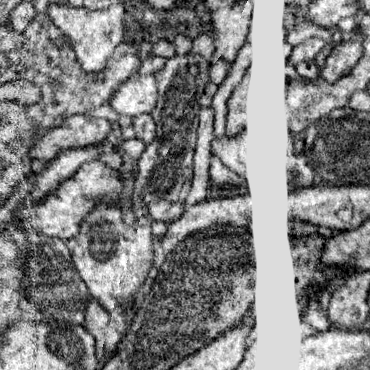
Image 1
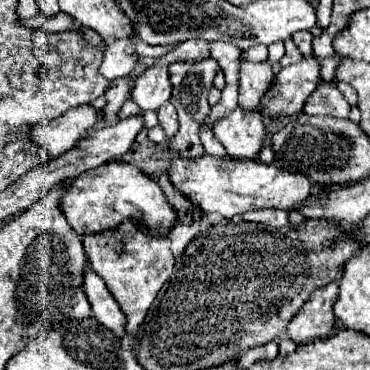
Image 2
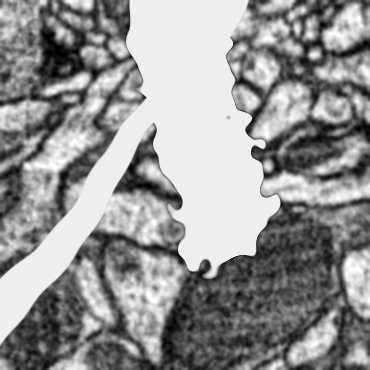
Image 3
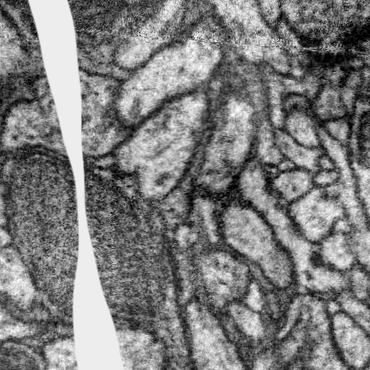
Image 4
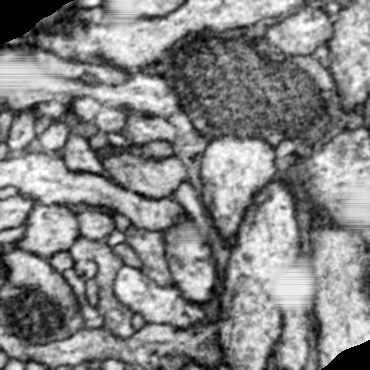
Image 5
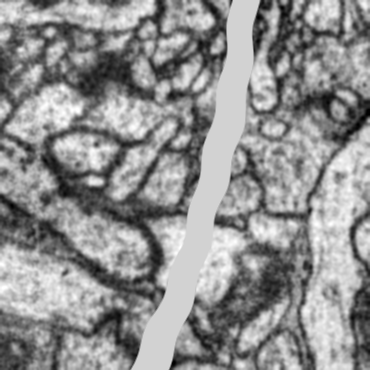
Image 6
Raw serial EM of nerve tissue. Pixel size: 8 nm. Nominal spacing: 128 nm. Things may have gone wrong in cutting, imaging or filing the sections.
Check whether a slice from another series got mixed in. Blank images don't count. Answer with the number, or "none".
none

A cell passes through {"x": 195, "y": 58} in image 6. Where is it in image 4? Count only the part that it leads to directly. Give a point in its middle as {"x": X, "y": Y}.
{"x": 290, "y": 186}

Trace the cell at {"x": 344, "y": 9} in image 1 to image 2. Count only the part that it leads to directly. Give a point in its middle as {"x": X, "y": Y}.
{"x": 173, "y": 15}

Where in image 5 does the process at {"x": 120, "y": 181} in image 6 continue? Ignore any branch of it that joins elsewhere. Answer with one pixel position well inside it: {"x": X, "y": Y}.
{"x": 47, "y": 178}

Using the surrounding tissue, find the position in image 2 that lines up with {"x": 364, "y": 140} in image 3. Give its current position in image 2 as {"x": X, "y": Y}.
{"x": 352, "y": 134}

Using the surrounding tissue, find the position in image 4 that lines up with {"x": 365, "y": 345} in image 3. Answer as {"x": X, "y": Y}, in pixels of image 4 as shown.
{"x": 6, "y": 342}

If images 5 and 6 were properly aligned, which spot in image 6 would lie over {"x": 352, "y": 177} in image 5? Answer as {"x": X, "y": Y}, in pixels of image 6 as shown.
{"x": 106, "y": 335}

